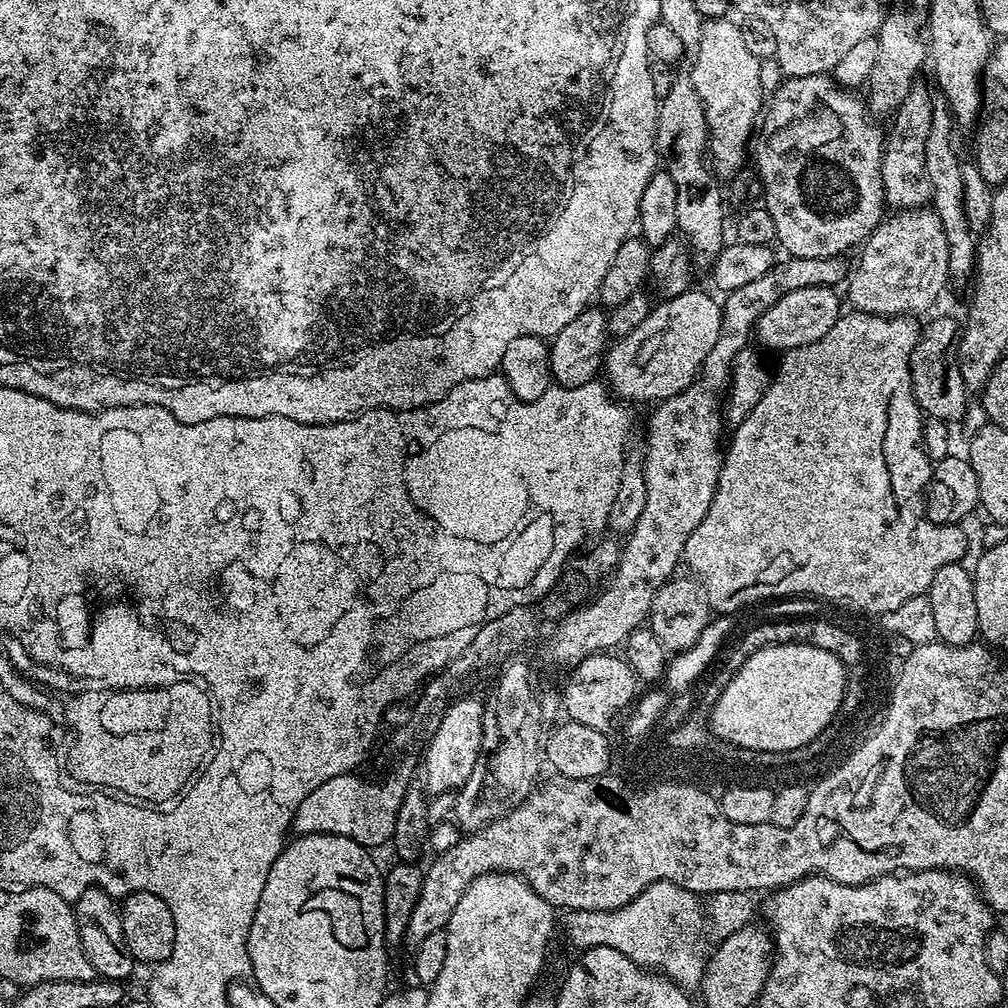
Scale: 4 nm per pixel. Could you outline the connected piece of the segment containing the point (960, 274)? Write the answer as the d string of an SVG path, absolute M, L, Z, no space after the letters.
M933 107L930 118L930 138L926 138L926 175L930 178L932 199L930 207L938 214L942 230L946 232L948 247L948 275L967 281L976 266L977 237L966 222L966 210L962 210L962 160L956 157L956 148L952 145L954 121L947 107Z

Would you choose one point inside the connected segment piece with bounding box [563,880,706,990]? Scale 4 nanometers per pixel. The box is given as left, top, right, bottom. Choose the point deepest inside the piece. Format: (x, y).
(662, 930)

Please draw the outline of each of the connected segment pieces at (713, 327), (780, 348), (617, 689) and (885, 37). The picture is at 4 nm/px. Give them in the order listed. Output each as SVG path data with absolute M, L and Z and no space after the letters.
M689 290L661 299L661 304L648 312L646 322L630 330L630 334L619 337L607 349L602 372L605 377L608 375L606 384L613 397L624 402L659 402L674 394L682 394L682 390L698 379L706 354L714 350L722 326L722 304L715 295L712 296Z
M827 284L790 290L790 294L778 298L778 302L774 302L774 306L770 306L770 310L766 310L762 318L758 318L754 329L755 343L761 349L769 348L770 351L776 352L775 354L783 354L798 346L810 346L810 342L818 342L818 338L823 338L832 329L834 322L841 318L842 296L836 291L835 287Z
M595 652L586 658L582 658L578 663L571 665L568 681L564 684L564 716L574 722L582 722L582 726L591 726L599 732L611 733L612 727L616 724L616 719L623 717L625 713L633 707L637 699L636 684L638 677L634 670L624 659L623 655L613 654L612 652Z
M892 12L883 17L880 22L880 31L875 35L878 42L878 62L874 62L872 78L866 85L866 100L873 109L876 108L885 114L895 112L906 94L910 94L910 86L917 83L920 67L925 64L930 48L925 37L900 12Z

